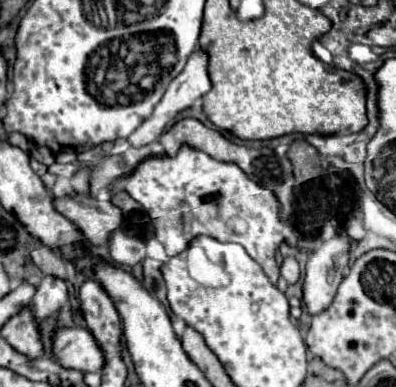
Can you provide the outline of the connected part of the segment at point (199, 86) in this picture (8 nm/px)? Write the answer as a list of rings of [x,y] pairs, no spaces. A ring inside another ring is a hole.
[[[197,49],[197,51],[193,51],[193,55],[189,57],[185,69],[169,83],[169,87],[167,87],[163,99],[157,103],[157,107],[155,107],[155,111],[151,113],[151,117],[145,119],[145,121],[127,137],[129,143],[131,143],[133,147],[141,147],[141,145],[147,145],[147,143],[159,139],[159,135],[173,123],[173,119],[175,119],[183,109],[191,107],[193,101],[199,99],[199,97],[203,97],[209,89],[211,89],[211,81],[209,81],[209,55],[207,55],[203,49]]]

